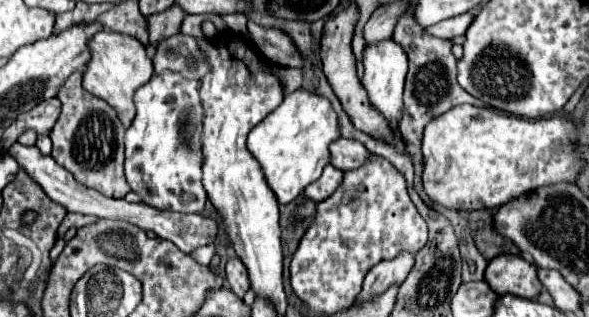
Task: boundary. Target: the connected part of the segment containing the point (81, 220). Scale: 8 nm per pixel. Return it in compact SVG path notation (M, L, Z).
M69 212L69 214L63 218L61 226L59 226L59 236L63 236L71 226L81 228L81 226L85 226L85 224L93 224L95 220L99 220L99 218L95 218L95 216L83 216L83 214L71 214L71 212Z

